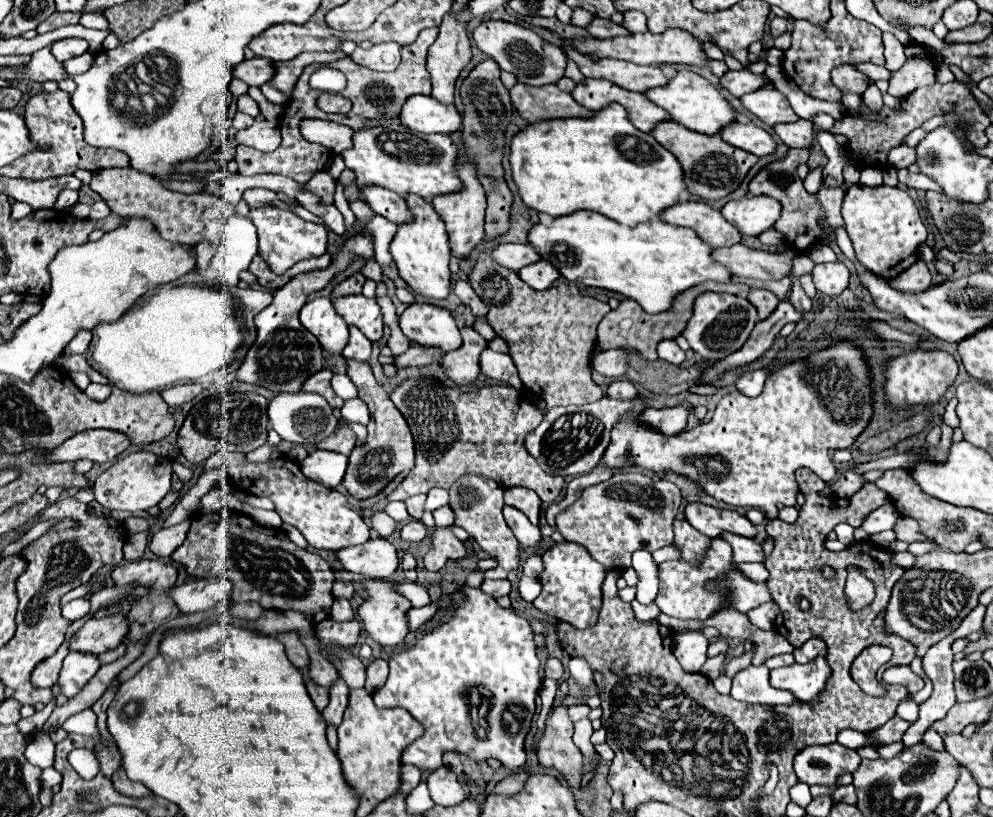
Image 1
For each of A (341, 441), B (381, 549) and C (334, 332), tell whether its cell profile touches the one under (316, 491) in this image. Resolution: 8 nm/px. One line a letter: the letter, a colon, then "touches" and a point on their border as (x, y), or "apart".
A: apart
B: touches (354, 545)
C: apart

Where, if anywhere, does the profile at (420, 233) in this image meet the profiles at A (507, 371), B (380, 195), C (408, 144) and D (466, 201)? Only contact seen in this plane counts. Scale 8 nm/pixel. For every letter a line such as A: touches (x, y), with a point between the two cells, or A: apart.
A: apart
B: touches (410, 211)
C: touches (420, 197)
D: touches (444, 228)

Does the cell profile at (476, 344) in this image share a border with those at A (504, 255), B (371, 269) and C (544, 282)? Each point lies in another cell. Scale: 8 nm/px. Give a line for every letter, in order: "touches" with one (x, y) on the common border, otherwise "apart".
A: apart
B: apart
C: apart

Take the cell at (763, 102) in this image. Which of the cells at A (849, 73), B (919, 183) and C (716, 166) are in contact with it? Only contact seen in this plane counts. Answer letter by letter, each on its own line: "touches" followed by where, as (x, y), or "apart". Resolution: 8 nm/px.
A: apart
B: apart
C: apart

